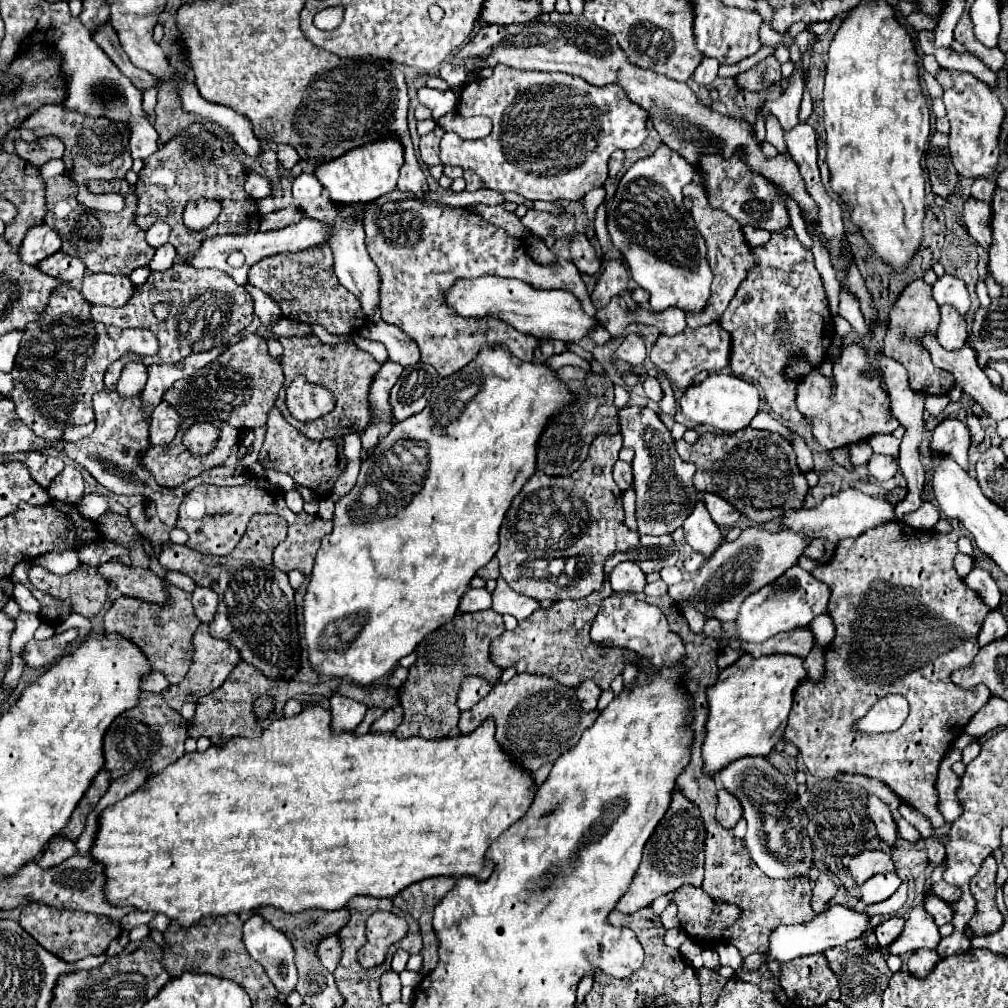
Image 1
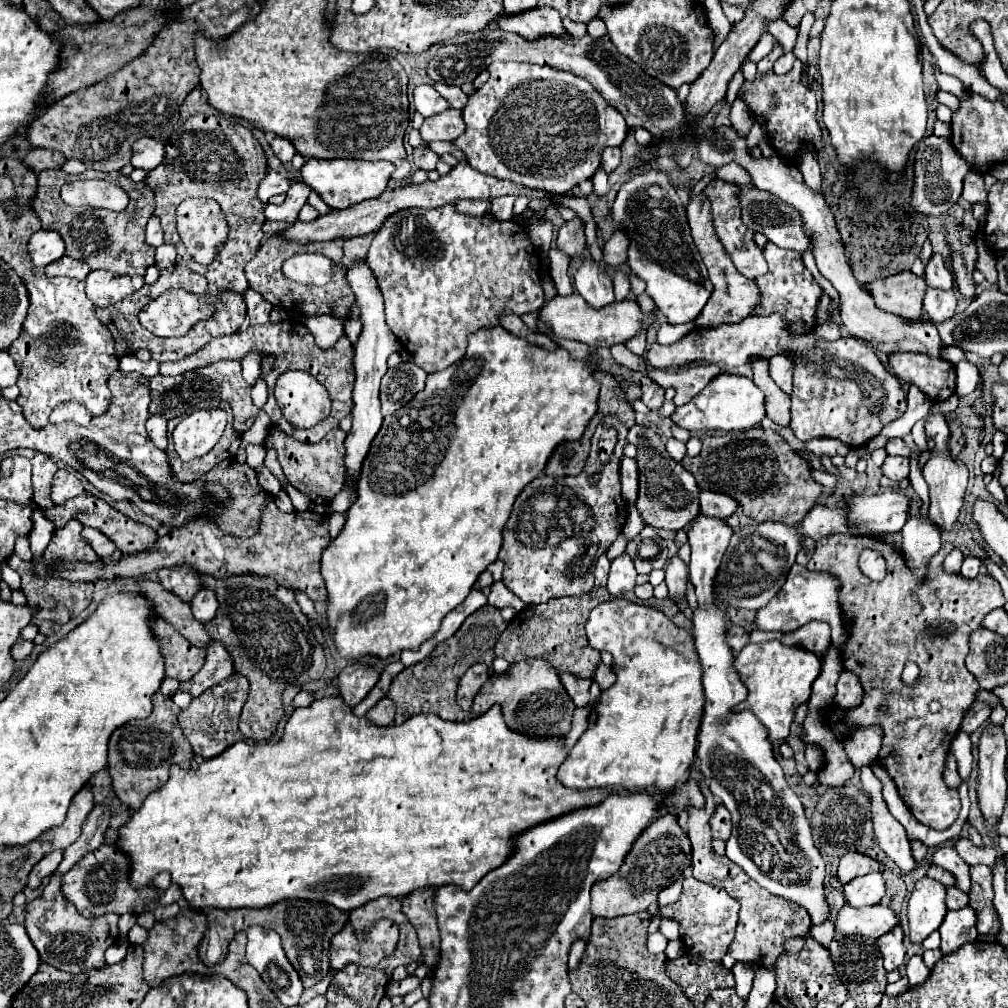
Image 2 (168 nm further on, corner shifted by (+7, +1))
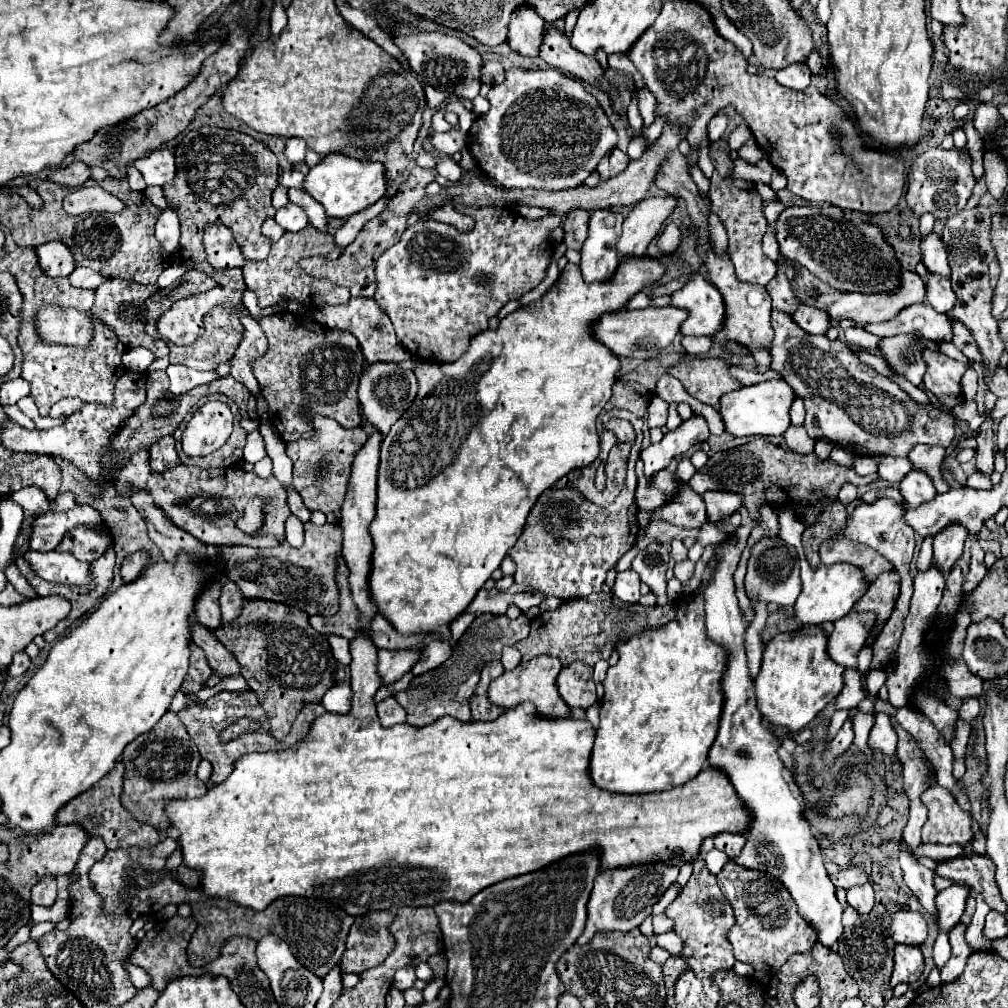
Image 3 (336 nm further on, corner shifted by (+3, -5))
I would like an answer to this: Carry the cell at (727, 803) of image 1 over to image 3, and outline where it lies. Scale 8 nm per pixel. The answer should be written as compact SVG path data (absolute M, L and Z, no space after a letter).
M720 833L714 837L714 845L716 849L724 851L728 857L736 857L742 847L744 847L744 839L742 839L742 833Z

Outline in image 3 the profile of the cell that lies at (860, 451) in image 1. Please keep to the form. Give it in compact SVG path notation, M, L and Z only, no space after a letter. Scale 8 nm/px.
M886 457L878 467L878 475L890 483L898 483L902 479L902 475L906 475L906 471L912 471L912 469L914 467L910 467L910 463L906 459Z

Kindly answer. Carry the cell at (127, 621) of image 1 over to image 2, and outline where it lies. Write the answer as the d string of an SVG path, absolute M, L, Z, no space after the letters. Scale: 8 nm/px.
M158 619L154 625L154 633L160 641L160 651L166 659L168 677L174 677L178 681L188 681L202 669L206 651L194 647L170 623L166 623L164 619Z

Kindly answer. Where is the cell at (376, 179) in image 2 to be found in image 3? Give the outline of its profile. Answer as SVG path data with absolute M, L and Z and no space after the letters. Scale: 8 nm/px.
M342 153L326 155L306 175L304 189L326 209L328 217L346 219L354 213L364 211L366 207L370 207L372 203L386 195L386 167L382 167L382 163L350 159Z

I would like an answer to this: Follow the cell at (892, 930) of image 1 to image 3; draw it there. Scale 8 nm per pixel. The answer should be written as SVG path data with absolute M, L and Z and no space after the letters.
M896 945L894 947L894 973L892 987L898 983L914 983L924 971L924 957L916 945Z

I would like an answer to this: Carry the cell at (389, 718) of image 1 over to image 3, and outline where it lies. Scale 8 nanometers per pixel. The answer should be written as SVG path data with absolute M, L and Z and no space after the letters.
M388 697L382 703L378 703L378 719L382 727L394 727L406 721L406 711L398 705L394 697Z

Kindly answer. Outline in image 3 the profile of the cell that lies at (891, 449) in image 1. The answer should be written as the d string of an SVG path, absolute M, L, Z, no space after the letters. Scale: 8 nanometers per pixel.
M914 445L908 453L908 461L914 465L916 471L926 473L936 488L937 493L945 493L950 490L949 484L943 478L940 465L944 459L942 447L930 447L930 445Z

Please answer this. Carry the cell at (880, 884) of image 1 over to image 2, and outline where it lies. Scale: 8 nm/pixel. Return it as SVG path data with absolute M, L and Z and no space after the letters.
M870 873L864 877L858 877L844 885L846 901L852 907L864 907L864 905L878 905L884 897L884 879L882 873Z

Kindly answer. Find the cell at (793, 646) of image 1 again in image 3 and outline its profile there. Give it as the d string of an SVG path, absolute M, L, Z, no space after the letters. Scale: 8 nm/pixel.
M848 613L834 623L834 631L828 637L828 655L842 667L858 669L856 655L864 647L870 627L874 625L874 613Z

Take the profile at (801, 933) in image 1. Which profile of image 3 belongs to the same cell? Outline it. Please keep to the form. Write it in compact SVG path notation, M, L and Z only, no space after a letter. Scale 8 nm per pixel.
M894 911L890 913L888 935L896 943L920 945L928 935L928 923L920 913L914 911Z

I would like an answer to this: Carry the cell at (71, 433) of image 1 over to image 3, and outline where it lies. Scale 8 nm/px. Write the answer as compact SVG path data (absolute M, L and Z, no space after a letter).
M68 397L68 399L62 399L62 401L58 401L52 409L50 409L50 417L54 417L54 419L58 419L58 417L70 417L70 415L74 415L76 411L80 411L82 409L82 405L84 405L84 401L82 399L78 399L78 397Z

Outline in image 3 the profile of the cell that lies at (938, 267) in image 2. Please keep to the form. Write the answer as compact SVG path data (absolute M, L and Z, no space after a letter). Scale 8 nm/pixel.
M930 233L930 235L922 241L922 261L924 261L924 265L928 267L930 273L950 279L948 255L946 255L946 249L944 249L944 245L942 245L942 241L940 241L938 235Z

